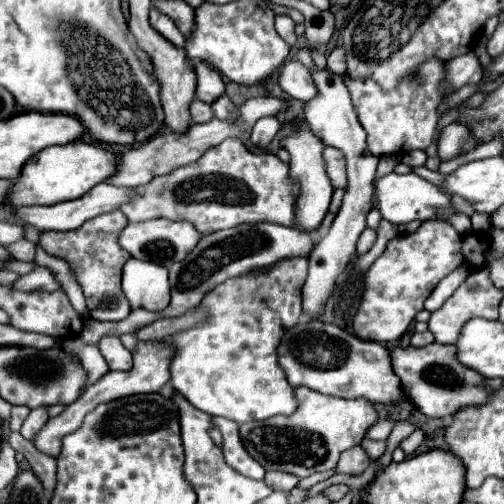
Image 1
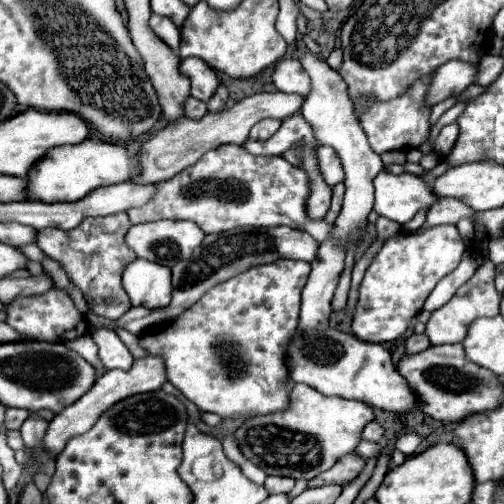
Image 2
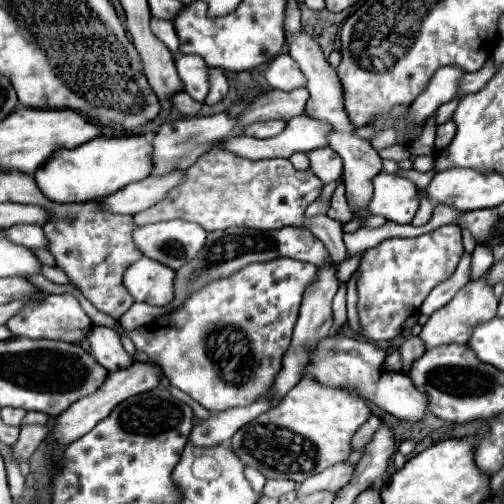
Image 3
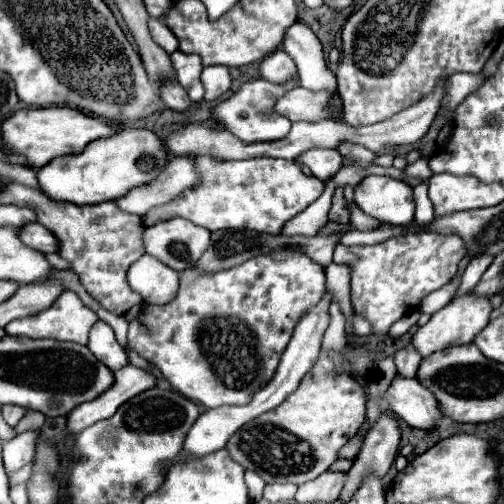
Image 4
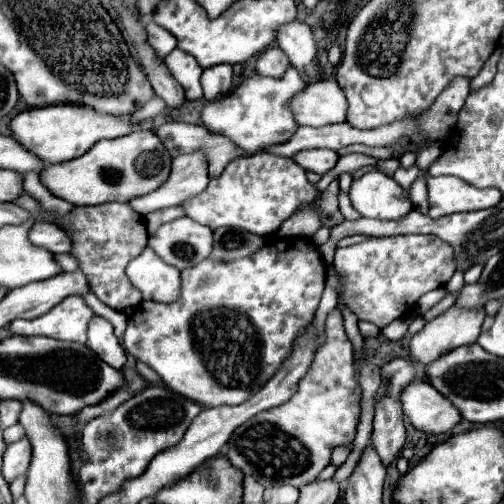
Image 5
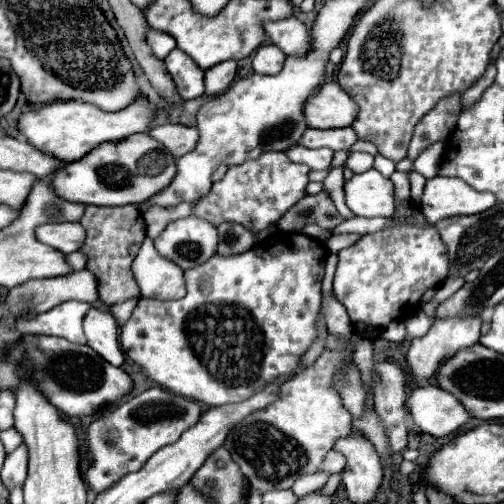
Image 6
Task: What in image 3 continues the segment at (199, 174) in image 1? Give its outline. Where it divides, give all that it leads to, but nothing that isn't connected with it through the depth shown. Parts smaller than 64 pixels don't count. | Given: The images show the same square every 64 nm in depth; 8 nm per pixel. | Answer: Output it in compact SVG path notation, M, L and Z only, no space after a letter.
M212 148L204 152L194 166L188 168L188 178L182 186L172 190L160 204L138 212L134 222L138 226L182 218L188 222L200 224L206 232L226 230L234 226L246 226L256 230L280 230L284 226L308 228L316 238L320 238L334 262L344 262L348 250L342 242L340 222L334 222L326 216L316 220L304 218L306 204L314 202L322 192L322 182L312 172L300 172L292 166L290 160L248 160L234 156L230 152Z

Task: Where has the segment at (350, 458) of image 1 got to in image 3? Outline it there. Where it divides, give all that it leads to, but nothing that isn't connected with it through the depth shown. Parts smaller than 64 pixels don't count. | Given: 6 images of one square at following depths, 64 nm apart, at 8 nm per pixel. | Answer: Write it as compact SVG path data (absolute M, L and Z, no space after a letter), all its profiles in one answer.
M344 462L334 464L332 468L326 468L324 472L320 472L316 476L308 478L306 482L302 482L300 488L298 488L298 498L314 494L314 492L320 492L320 490L328 490L328 492L336 494L344 484L350 482L352 472L354 472L352 464L344 464Z

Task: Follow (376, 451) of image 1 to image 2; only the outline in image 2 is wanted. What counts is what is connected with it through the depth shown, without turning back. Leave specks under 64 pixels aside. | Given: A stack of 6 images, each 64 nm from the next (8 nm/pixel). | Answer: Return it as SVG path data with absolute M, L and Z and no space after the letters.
M362 440L356 447L355 452L364 459L375 456L380 450L380 446L375 442Z

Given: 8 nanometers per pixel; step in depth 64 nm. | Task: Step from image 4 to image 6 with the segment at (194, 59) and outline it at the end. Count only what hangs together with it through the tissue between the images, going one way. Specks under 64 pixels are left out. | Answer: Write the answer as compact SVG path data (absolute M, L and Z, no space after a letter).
M174 48L166 58L164 58L166 70L176 84L178 94L184 100L192 100L204 94L204 70L196 68L194 60L184 54L182 50Z

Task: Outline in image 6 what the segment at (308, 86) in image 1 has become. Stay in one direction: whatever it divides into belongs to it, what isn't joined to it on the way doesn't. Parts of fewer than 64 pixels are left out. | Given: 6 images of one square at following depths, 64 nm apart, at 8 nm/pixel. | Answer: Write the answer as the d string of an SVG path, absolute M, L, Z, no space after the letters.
M262 44L256 50L256 56L252 60L252 68L256 74L276 74L282 70L286 60L286 54L276 48L276 44Z

